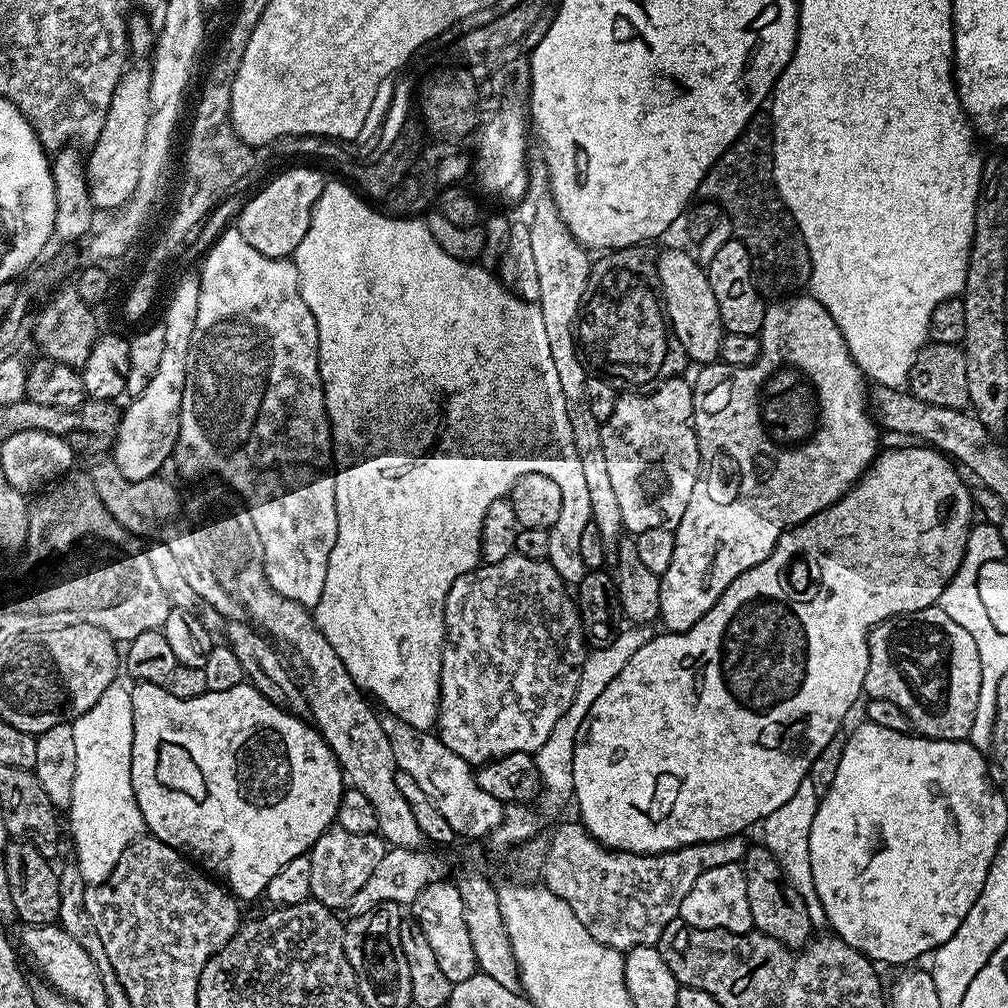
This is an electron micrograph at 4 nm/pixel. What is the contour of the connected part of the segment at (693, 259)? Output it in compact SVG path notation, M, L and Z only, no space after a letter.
M672 248L661 256L657 255L655 261L662 303L673 336L680 339L684 352L693 365L707 366L717 363L726 333L718 314L718 298L714 298L705 265L693 253L691 256L680 248Z

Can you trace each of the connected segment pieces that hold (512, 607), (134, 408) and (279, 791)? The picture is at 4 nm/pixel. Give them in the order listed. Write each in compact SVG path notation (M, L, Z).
M515 554L502 558L502 562L481 563L473 572L462 574L462 578L458 578L454 586L450 586L444 611L445 641L440 667L440 715L436 718L436 728L440 741L450 746L450 750L454 750L454 754L458 754L458 758L462 758L467 764L483 766L489 760L500 760L506 754L536 753L546 742L546 738L550 738L550 730L558 726L558 718L562 718L566 710L570 710L578 690L579 675L582 674L586 655L586 635L580 620L577 601L573 593L568 591L570 591L569 585L547 560L531 560Z
M195 275L184 276L176 284L172 297L168 300L168 309L164 312L162 323L166 330L166 342L162 346L162 358L158 361L158 370L154 370L154 378L142 390L142 394L131 401L132 405L123 409L120 424L116 428L115 443L110 449L111 459L116 461L118 470L131 480L145 480L157 475L164 463L173 459L176 451L176 439L180 429L180 407L182 394L186 386L186 370L188 369L188 355L190 354L190 338L194 334L194 318L198 316L198 294L200 281Z
M248 682L234 686L230 690L206 691L198 698L186 698L185 700L174 698L174 694L170 694L167 687L159 684L137 683L135 687L136 689L133 687L130 692L132 725L134 726L132 785L134 786L134 798L138 802L138 810L142 810L145 829L162 842L166 842L166 846L170 846L175 852L183 854L187 859L199 865L201 869L207 870L213 877L223 881L229 893L240 892L241 901L243 901L242 899L261 899L266 886L270 886L270 878L274 878L274 874L278 874L278 870L282 870L282 866L286 866L286 862L305 855L314 846L314 842L318 842L321 834L327 828L333 827L338 802L346 787L346 777L344 771L340 769L339 762L336 761L335 754L311 723L305 722L301 717L284 712L273 702L267 701Z

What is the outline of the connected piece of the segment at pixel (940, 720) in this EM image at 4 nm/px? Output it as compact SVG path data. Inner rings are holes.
M938 606L923 608L917 612L906 612L902 616L891 616L883 620L881 624L875 624L872 633L868 635L868 665L866 666L866 678L864 679L864 692L874 699L885 699L894 702L910 718L913 729L919 735L926 736L930 740L968 740L970 730L974 726L974 714L978 714L978 690L982 690L982 662L978 662L978 646L974 646L974 638L970 633L962 630L954 618L950 618Z

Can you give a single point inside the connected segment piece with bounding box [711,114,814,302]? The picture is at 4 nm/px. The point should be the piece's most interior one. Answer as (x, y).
(781, 263)

